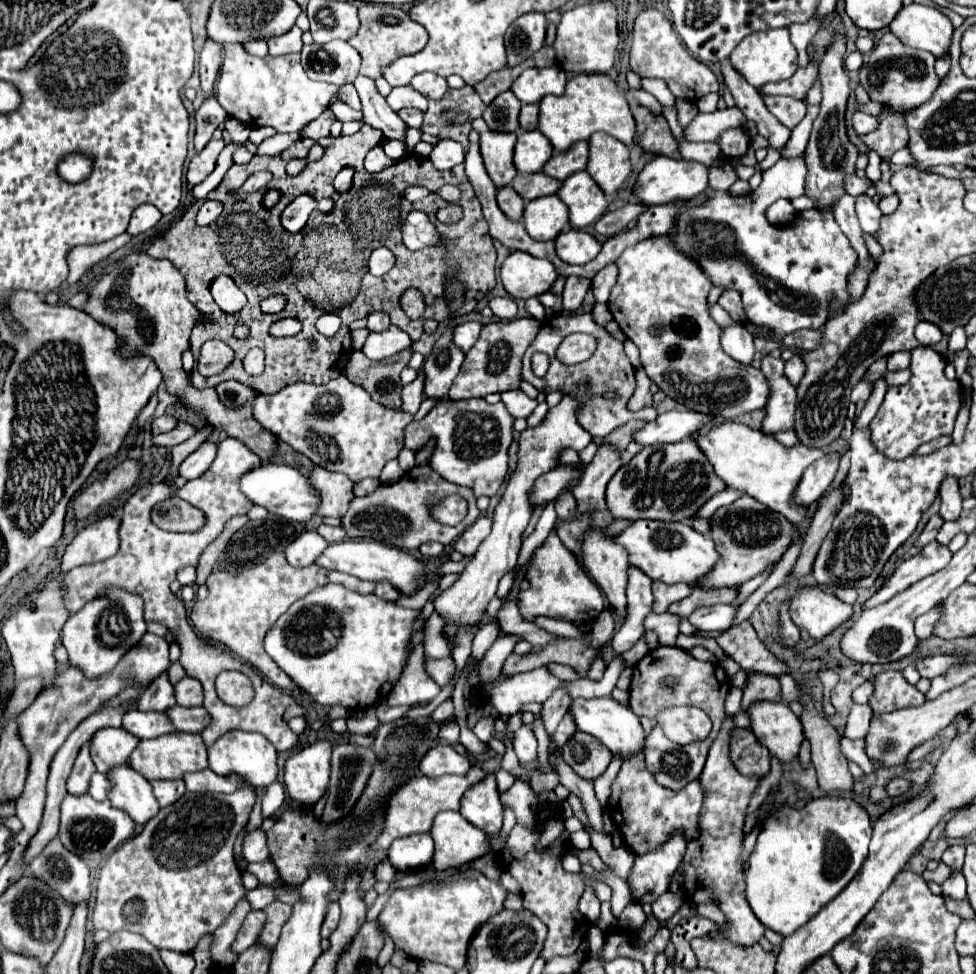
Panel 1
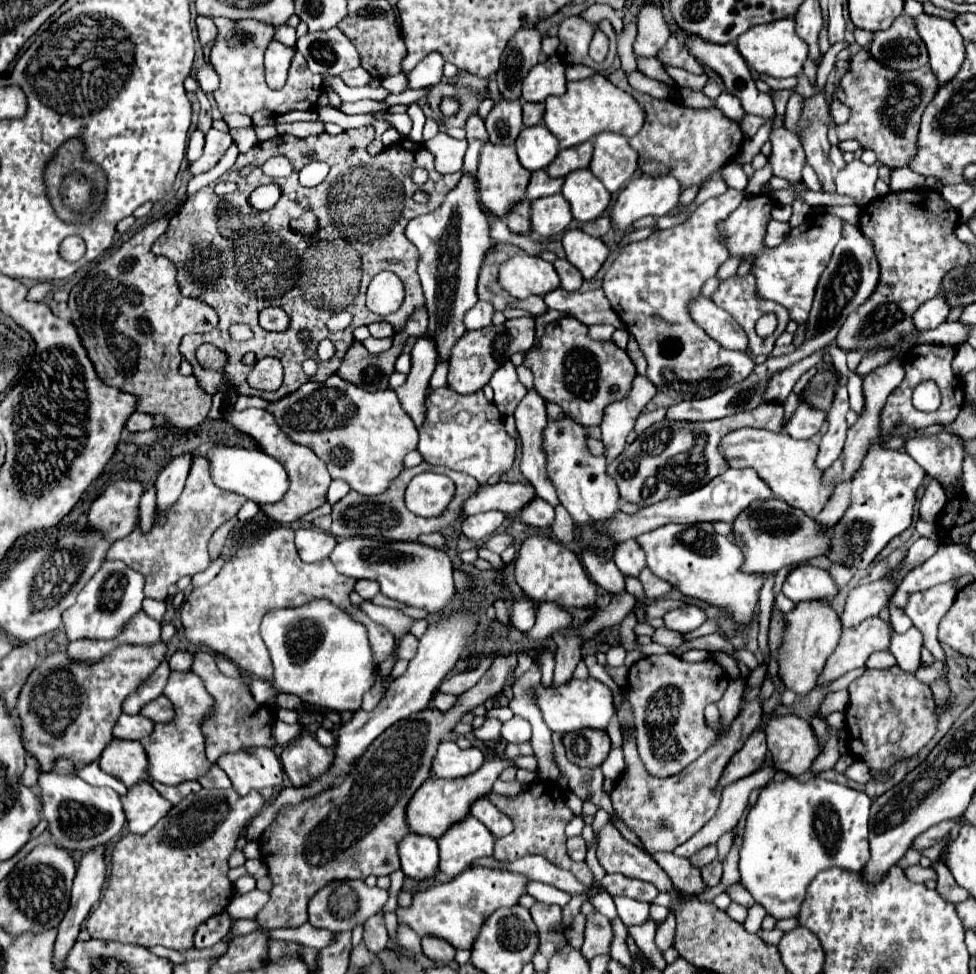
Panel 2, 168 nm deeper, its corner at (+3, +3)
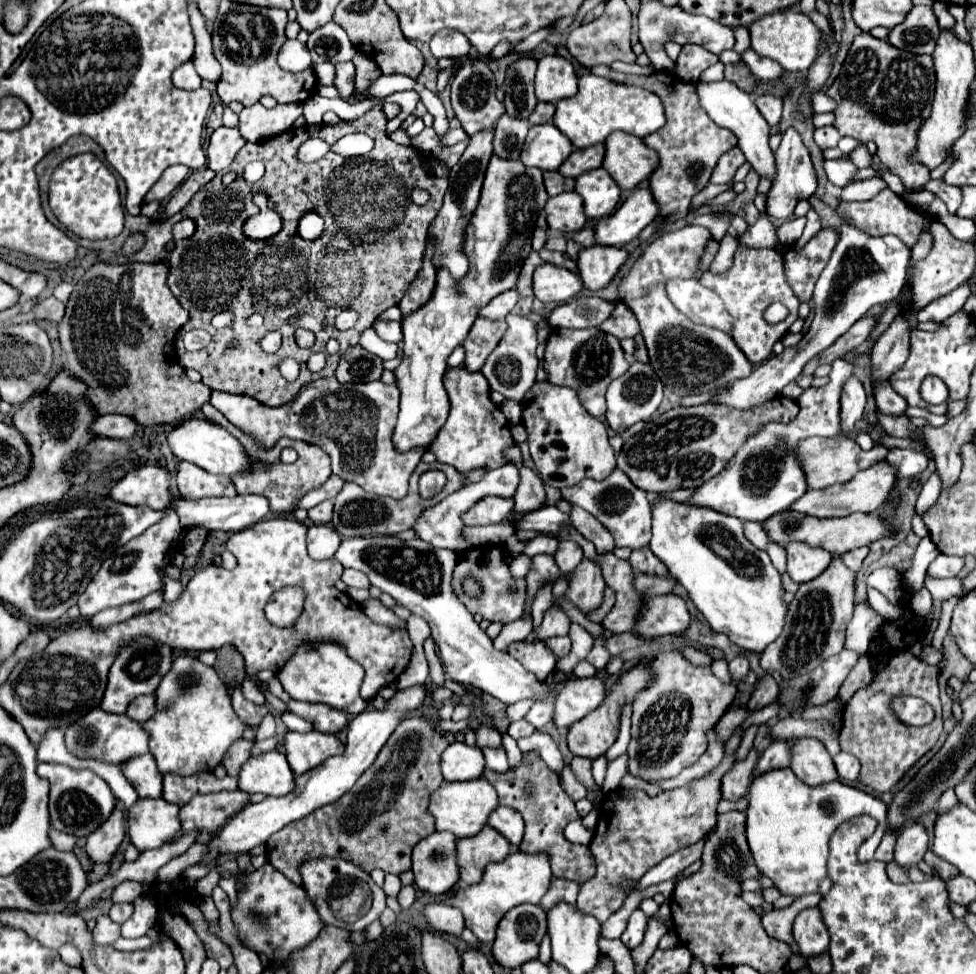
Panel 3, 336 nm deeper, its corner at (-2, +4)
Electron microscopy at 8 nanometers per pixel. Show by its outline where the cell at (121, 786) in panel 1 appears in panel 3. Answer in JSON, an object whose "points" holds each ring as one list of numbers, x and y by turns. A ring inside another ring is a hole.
{"points":[[138,799,128,809,128,833,138,851,160,847,180,831,178,805,166,799]]}

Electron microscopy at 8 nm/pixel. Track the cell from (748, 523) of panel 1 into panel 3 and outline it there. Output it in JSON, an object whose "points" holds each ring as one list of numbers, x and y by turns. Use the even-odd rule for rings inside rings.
{"points":[[792,509,772,515,770,519,766,519,762,523,762,527,764,527,768,539,778,543,780,547,788,547,790,541,802,541,802,543,808,543,810,547,822,547,822,549,830,551,832,555,848,553,848,551,868,545,888,533,884,521,876,515,856,513,856,515,848,515,848,517,840,517,840,519,816,519,812,515,804,515,804,513,798,513]]}

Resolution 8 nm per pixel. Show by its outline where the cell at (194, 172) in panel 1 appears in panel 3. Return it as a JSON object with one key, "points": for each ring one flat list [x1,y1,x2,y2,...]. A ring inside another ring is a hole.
{"points":[[218,127,212,137,210,137,210,145,208,145,208,163,206,167,212,169,214,173,226,169,236,153,244,147,244,139,240,139,238,129,230,129,230,127]]}

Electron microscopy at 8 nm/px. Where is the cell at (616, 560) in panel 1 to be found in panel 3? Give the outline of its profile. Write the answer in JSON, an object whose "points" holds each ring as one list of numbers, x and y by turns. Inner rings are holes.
{"points":[[546,381,534,383,522,401,522,423,528,431,536,471,550,487,574,487,582,479,602,481,616,469,616,455,608,443,604,423,590,417,578,395,568,387,556,387]]}

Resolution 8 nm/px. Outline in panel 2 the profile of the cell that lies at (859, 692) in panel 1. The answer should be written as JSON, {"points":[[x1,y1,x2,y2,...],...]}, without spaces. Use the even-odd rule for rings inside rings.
{"points":[[847,690,835,692,835,694,827,696,827,698,821,702,821,706,817,708,817,712,815,712,815,714,817,714,821,720,825,720,831,712,843,712,843,710,847,708,847,700,849,700]]}

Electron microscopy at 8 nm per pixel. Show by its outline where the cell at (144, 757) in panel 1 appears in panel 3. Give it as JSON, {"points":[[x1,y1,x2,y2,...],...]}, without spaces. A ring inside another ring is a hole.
{"points":[[182,655,172,663,172,669,164,675,160,687,156,689,156,699,158,713,152,719,148,719,144,727,148,727,150,731,150,753,156,757,158,771,162,775,172,773,180,777,190,777,198,773,212,773,220,765,220,759,224,751,230,747,230,743,246,731,246,725,236,717,232,709,230,695,218,673,194,657]]}

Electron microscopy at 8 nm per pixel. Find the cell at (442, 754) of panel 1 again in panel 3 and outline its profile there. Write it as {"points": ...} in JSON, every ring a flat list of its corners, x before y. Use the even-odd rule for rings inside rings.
{"points":[[450,743,442,753,442,775,446,781,470,781,484,771,484,753,466,743]]}

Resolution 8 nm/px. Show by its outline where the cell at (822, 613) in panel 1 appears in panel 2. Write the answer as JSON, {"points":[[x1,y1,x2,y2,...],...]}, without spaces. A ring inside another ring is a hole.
{"points":[[799,564,789,572,787,580,783,582,783,594,793,602,833,598,837,594,837,584,827,570,811,564]]}

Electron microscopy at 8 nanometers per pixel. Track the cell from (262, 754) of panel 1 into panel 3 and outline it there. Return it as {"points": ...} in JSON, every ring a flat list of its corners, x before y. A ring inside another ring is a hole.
{"points":[[280,751,260,753,248,759,238,775,240,791,244,793,264,793,264,795,284,795,294,787,294,773]]}

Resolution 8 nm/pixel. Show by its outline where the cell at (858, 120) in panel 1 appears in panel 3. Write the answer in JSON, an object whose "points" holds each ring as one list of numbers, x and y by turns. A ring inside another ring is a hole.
{"points":[[824,91,820,95,816,95,814,105,816,105,816,111,818,113,834,113,834,109,836,109,836,101,830,99]]}

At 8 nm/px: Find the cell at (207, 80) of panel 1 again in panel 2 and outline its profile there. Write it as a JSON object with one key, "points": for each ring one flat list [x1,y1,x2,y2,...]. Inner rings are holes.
{"points":[[197,16,195,24,197,24,197,32,199,32,201,46,209,46,209,44,213,44,213,42,215,42,215,36,217,36,217,28,215,28,215,24,213,24,213,18]]}

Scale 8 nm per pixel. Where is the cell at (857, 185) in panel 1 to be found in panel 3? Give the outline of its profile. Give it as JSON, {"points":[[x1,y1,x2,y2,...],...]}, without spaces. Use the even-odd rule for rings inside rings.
{"points":[[822,127,822,129,814,129,814,141,820,149,832,149,838,145,840,141,840,133,834,127]]}

